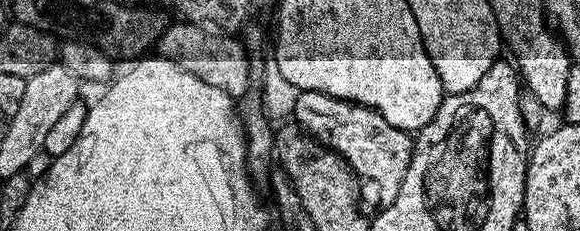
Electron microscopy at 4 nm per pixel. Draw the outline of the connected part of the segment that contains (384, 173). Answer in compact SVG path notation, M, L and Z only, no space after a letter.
M314 90L300 91L294 97L292 117L305 133L311 135L312 138L318 138L321 143L330 150L334 150L350 166L353 173L360 179L361 201L366 211L385 210L391 204L395 204L395 196L399 196L403 176L407 176L407 168L413 159L414 139L411 137L410 131L400 130L387 124L387 120L383 120L380 112L369 106L360 106L357 102L348 102Z

